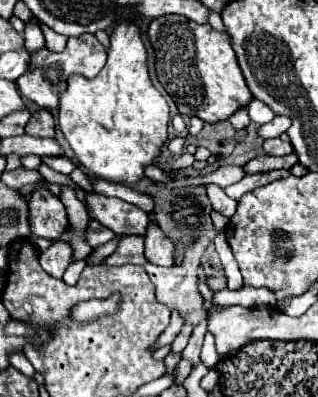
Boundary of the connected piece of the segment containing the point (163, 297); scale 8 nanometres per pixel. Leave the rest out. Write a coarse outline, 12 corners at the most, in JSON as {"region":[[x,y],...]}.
{"region":[[195,236],[180,266],[146,264],[156,300],[194,328],[208,310],[198,266],[210,240]]}

